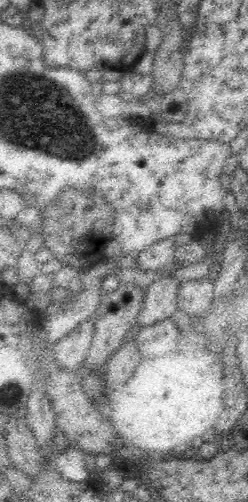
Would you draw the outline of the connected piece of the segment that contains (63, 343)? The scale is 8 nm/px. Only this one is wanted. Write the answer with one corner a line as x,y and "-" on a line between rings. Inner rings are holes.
94,317
88,318
88,320
76,324
64,338
53,344
52,351
55,363
62,369
74,374
86,358
95,333
94,327

